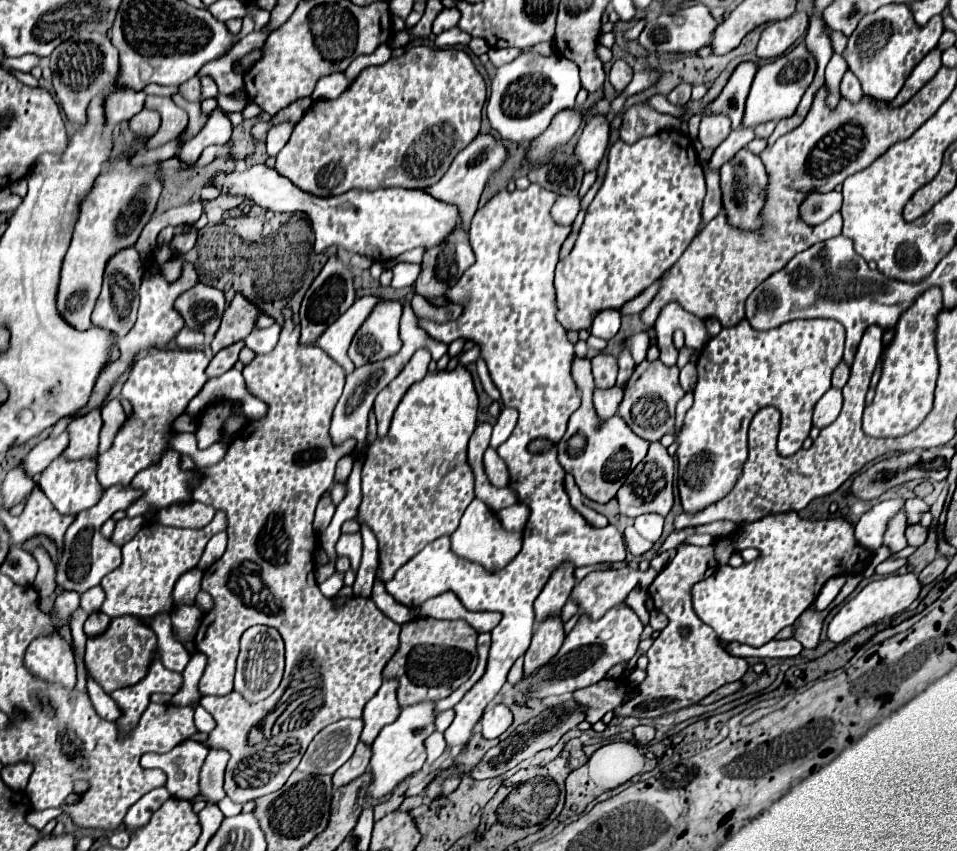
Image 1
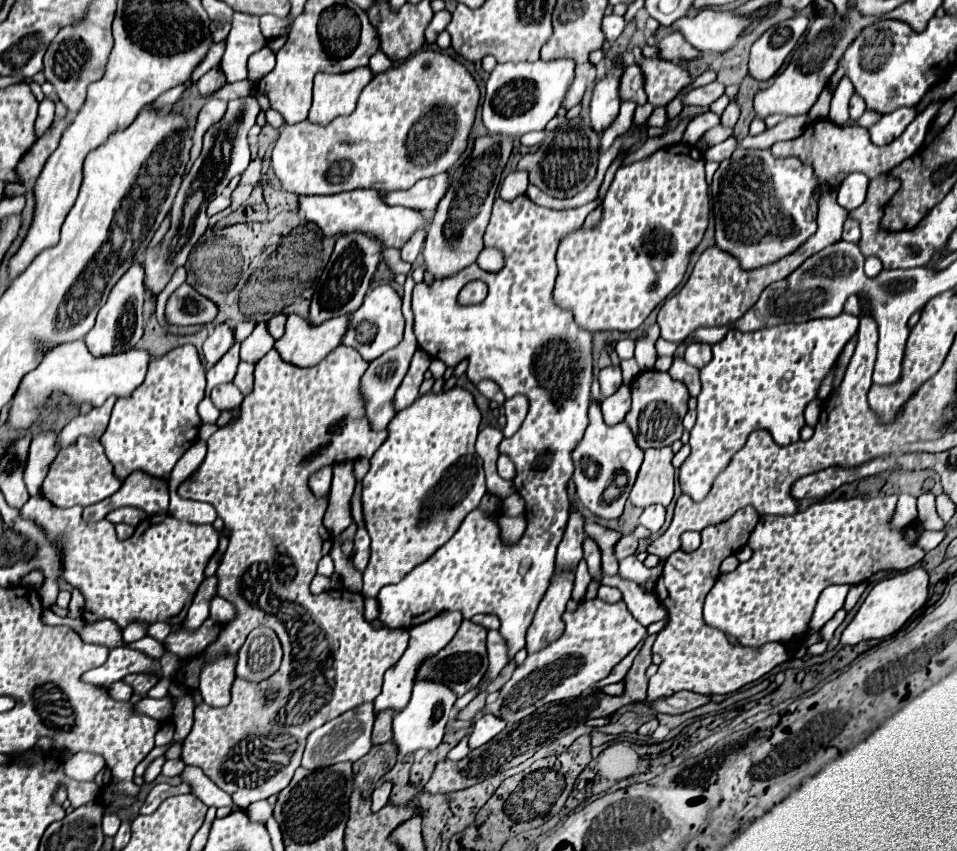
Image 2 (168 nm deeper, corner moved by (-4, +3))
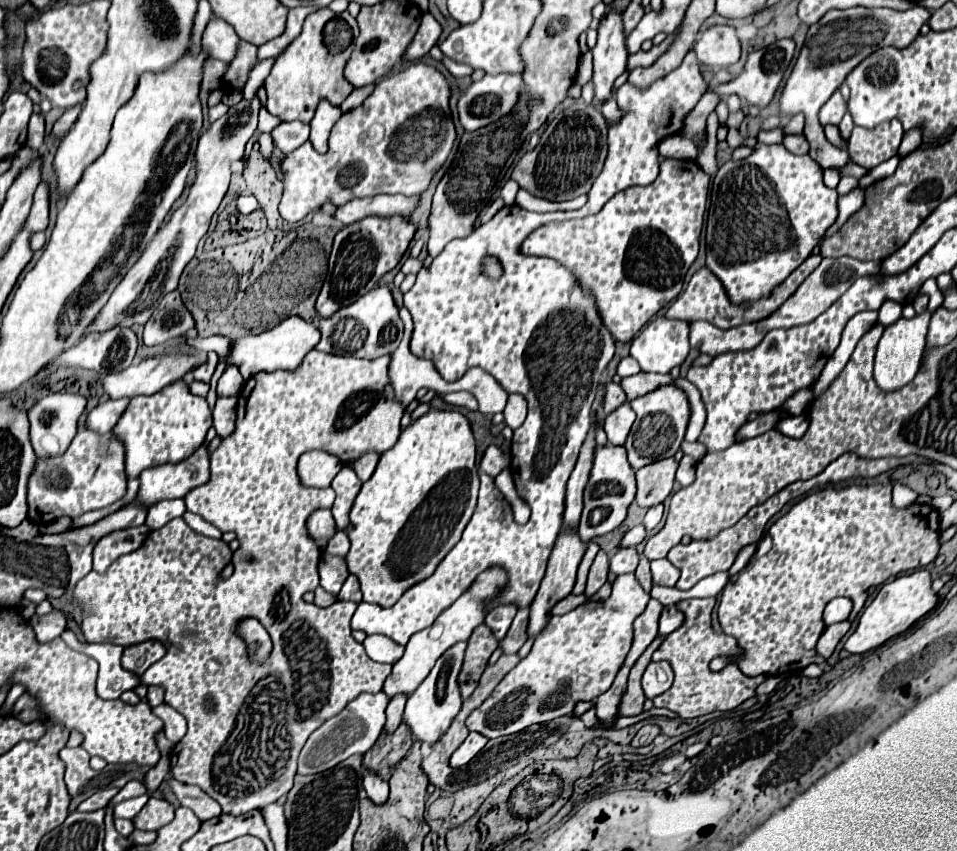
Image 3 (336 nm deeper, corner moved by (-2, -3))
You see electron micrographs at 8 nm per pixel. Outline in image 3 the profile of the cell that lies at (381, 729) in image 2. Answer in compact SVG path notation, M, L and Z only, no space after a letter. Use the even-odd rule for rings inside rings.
M394 695L394 697L390 699L388 709L386 709L386 717L388 717L388 719L386 719L386 727L384 727L388 733L394 733L396 727L400 725L406 699L408 699L408 695Z

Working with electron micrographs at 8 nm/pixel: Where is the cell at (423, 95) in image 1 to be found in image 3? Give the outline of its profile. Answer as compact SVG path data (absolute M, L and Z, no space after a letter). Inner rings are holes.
M410 63L400 73L380 79L372 95L358 109L338 119L324 155L316 153L310 141L306 141L306 145L284 159L282 219L298 223L324 203L342 205L356 197L420 195L442 167L456 141L448 97L450 89L444 75L424 63ZM376 123L384 127L384 135L374 143L370 141L370 127Z

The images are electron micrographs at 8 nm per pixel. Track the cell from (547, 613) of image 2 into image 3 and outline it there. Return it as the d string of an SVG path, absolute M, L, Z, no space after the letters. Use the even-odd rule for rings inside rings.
M570 529L570 531L560 531L556 543L554 543L554 549L550 553L550 559L548 559L548 569L546 569L546 575L540 583L540 589L530 605L530 623L528 623L528 635L530 637L536 637L538 631L542 631L542 625L548 623L548 613L550 609L560 601L564 599L566 595L570 595L572 587L574 587L574 581L576 581L576 569L582 561L582 555L586 551L586 543L578 537L578 531Z

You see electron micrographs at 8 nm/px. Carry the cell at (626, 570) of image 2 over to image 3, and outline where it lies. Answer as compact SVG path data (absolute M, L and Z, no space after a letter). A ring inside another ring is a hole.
M622 547L610 557L610 571L614 575L632 573L638 567L638 553L636 547Z

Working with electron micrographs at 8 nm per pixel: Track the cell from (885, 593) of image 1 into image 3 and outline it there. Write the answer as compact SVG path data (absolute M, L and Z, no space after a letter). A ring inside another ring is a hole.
M918 569L910 575L900 575L892 581L888 581L878 591L874 601L864 609L864 613L860 615L858 627L848 637L848 641L844 643L844 649L850 651L850 653L866 653L874 647L880 647L888 639L892 639L892 637L900 635L902 631L906 631L920 617L930 613L936 605L938 605L938 595L932 591L932 577L930 577L928 569Z

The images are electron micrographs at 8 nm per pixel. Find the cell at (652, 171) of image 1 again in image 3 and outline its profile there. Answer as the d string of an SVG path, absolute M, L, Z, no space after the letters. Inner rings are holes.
M666 159L652 185L620 191L598 215L538 227L522 241L520 253L564 263L596 297L614 339L628 343L652 315L680 295L686 271L698 255L708 185L710 175L694 161Z

